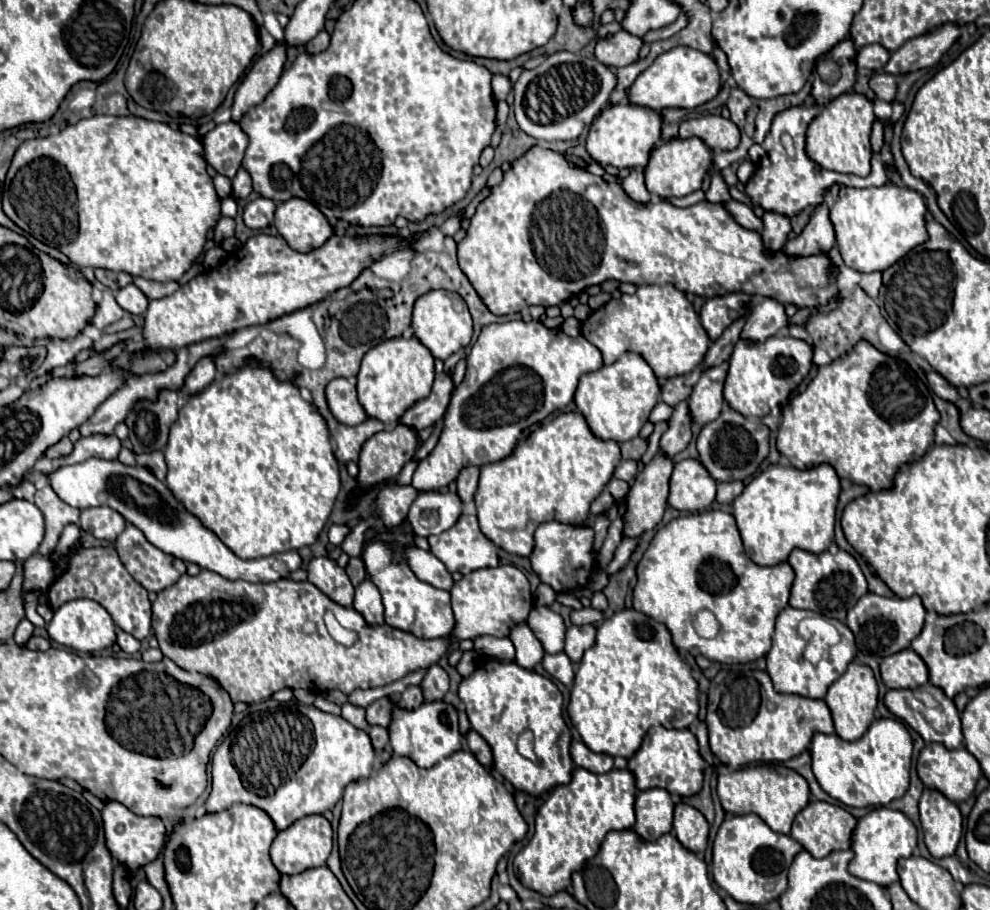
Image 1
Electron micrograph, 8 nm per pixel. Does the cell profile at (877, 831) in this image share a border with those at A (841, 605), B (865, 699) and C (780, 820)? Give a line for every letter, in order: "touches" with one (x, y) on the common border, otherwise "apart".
A: apart
B: apart
C: apart

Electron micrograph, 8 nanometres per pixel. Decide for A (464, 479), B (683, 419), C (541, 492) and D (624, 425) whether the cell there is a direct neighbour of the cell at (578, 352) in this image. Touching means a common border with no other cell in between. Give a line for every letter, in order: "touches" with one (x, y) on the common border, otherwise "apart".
A: touches (464, 468)
B: apart
C: touches (503, 458)
D: touches (581, 376)

